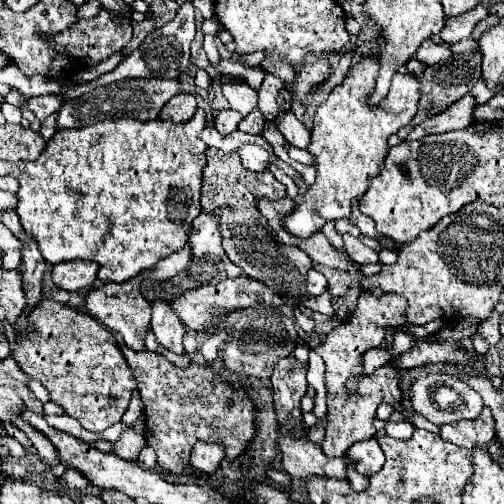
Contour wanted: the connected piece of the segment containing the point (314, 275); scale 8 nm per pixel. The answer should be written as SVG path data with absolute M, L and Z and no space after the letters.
M312 270L312 272L308 274L308 294L310 294L310 296L320 296L324 290L326 290L326 280L324 280L324 276L322 276L320 272Z

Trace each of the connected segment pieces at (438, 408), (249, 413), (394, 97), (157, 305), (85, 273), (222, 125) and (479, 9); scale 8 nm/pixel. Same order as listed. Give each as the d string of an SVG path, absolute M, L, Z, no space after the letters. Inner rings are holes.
M428 374L424 378L418 378L412 382L412 406L418 414L434 422L436 426L442 424L454 424L460 420L476 420L484 408L480 394L476 394L468 384L464 384L456 376L448 374Z
M114 334L136 382L146 414L146 444L158 454L158 468L170 474L182 474L188 468L190 452L196 442L224 444L226 460L234 462L256 436L254 402L244 388L236 388L216 374L210 366L192 364L186 370L174 366L156 352L132 352L122 338ZM198 370L208 370L208 376Z
M374 56L362 58L350 70L350 76L336 86L326 102L316 110L312 144L308 146L308 150L316 156L316 180L308 186L302 202L282 218L284 230L292 236L310 238L314 232L320 232L326 222L348 218L352 200L360 200L360 196L368 190L368 178L380 172L380 164L388 152L388 136L396 134L414 118L420 100L420 82L412 74L396 72L388 96L378 106L368 106L368 92L376 86L374 76L378 68L380 62Z
M162 300L152 302L152 332L166 350L174 354L184 354L182 338L186 334L186 328L176 318L172 308Z
M66 260L52 268L52 280L58 288L76 292L90 286L96 280L98 264L90 260Z
M220 110L218 118L216 118L216 130L224 136L224 134L230 134L238 128L242 116L236 112L236 110Z
M478 4L476 8L456 16L456 18L446 18L446 26L444 26L444 32L440 34L440 38L444 42L460 42L462 38L470 38L472 36L472 30L474 26L484 20L488 16L488 10L484 4Z

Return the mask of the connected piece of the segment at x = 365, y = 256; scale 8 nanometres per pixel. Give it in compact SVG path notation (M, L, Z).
M344 234L342 240L344 240L344 250L348 252L348 256L354 262L358 262L358 264L376 264L378 262L378 254L374 250L370 250L368 246L364 246L358 238Z

